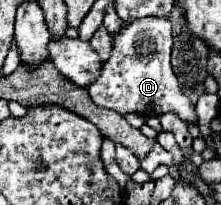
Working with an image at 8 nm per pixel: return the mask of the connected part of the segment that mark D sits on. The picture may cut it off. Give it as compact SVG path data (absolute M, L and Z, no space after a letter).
M139 18L139 22L125 22L121 34L115 38L109 60L101 68L101 74L87 86L91 100L97 106L111 108L123 116L129 112L159 116L173 110L181 120L195 122L195 106L183 94L169 62L171 44L171 22L167 18Z

